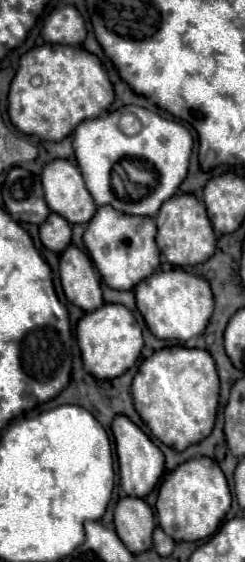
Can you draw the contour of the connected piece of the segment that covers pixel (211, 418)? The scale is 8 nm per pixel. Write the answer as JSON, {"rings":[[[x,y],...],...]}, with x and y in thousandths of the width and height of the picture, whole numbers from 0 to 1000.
{"rings":[[[678,616],[629,626],[571,648],[539,676],[555,733],[653,786],[727,804],[833,783],[865,769],[882,751],[890,694],[898,676],[857,626],[759,616]]]}

